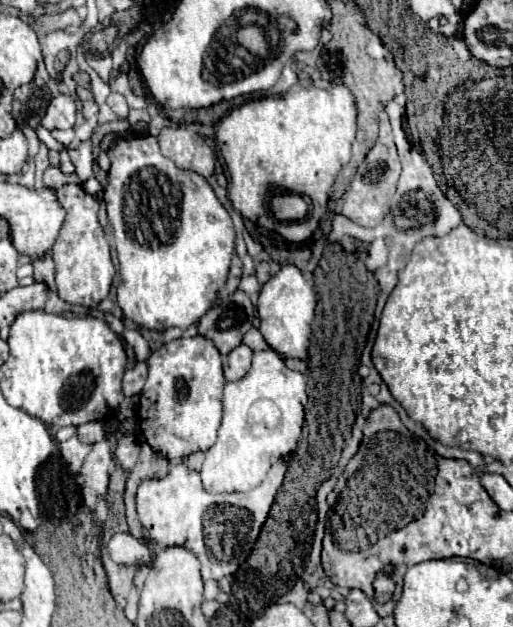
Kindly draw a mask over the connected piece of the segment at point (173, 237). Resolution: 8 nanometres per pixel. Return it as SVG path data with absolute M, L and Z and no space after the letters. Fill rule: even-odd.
M146 135L146 137L130 137L130 139L120 139L110 151L110 161L112 161L112 167L108 171L108 185L106 185L106 193L104 193L104 203L108 207L108 219L110 219L110 225L114 229L114 241L116 241L116 251L118 251L118 261L120 261L120 285L116 289L118 293L118 305L122 307L124 311L124 317L126 319L132 319L138 327L144 327L144 329L154 329L154 331L164 331L168 327L180 327L180 329L188 329L190 325L198 323L200 317L208 311L208 307L216 301L218 297L218 289L224 287L226 283L226 277L228 277L228 267L230 267L230 259L234 255L234 225L232 225L232 219L228 215L228 211L222 207L222 203L218 201L218 197L214 195L212 187L208 185L208 181L194 173L194 171L184 171L184 169L178 169L170 159L166 159L162 153L160 153L160 147L158 147L158 141L156 137L152 135Z

